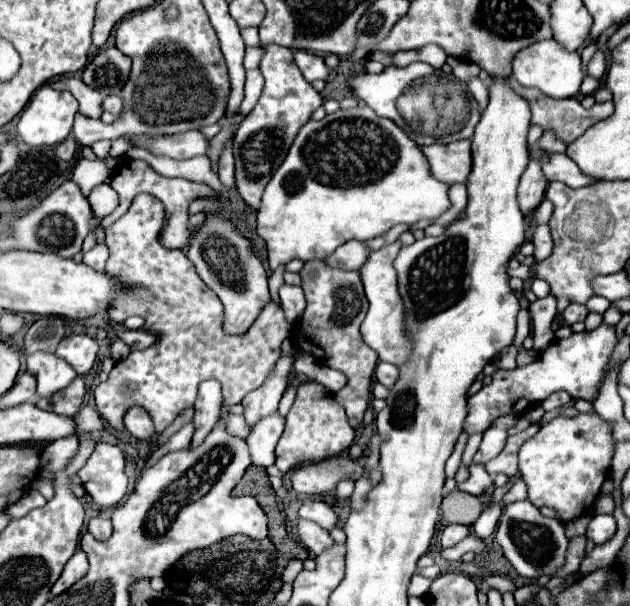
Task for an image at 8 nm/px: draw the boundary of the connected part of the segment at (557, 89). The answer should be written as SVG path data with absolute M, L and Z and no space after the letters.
M540 40L526 48L522 48L514 60L512 60L512 76L526 88L538 88L550 98L572 98L582 84L582 66L580 56L576 52L568 54L566 50L560 50L556 42L552 40Z

